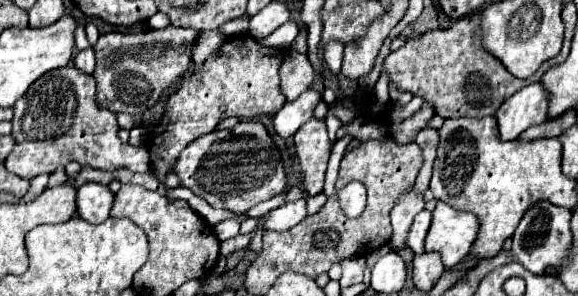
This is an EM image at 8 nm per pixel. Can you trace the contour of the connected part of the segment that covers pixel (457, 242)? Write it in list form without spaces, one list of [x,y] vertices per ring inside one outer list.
[[[437,201],[431,227],[425,237],[425,251],[437,251],[449,269],[465,259],[477,237],[479,219],[473,213],[461,213],[443,201]]]

